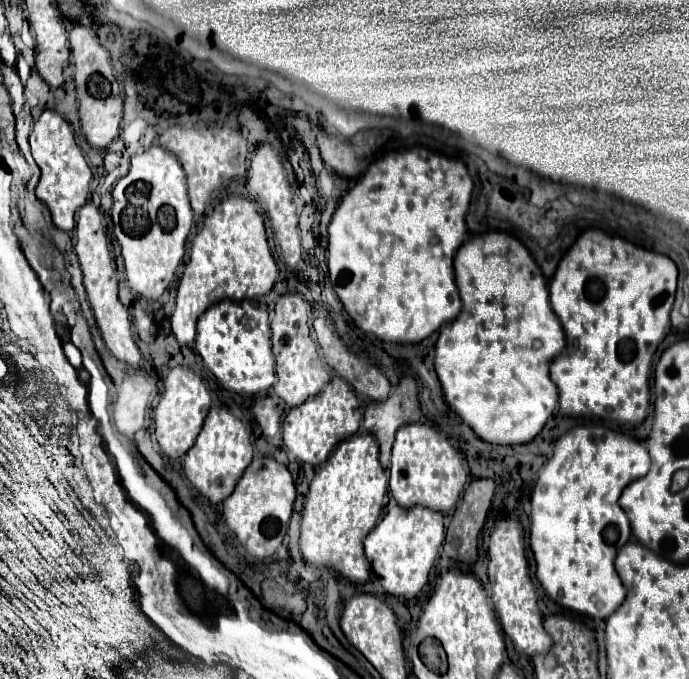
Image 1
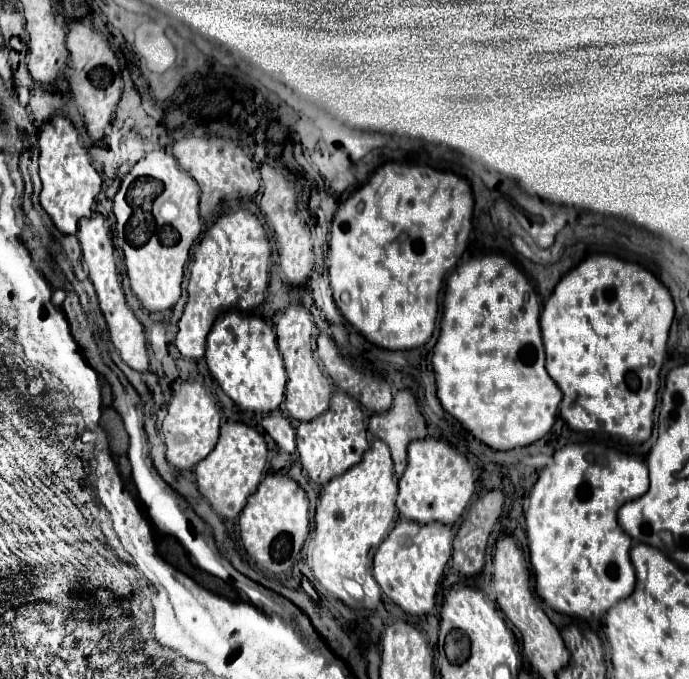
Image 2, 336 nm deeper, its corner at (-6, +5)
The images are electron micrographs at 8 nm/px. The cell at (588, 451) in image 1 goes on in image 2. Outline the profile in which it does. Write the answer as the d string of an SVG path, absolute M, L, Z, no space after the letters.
M575 443L575 445L565 445L561 447L559 451L555 451L553 455L553 463L549 463L537 483L533 485L531 489L531 501L529 501L529 509L525 513L525 531L527 531L527 541L529 541L529 559L531 559L531 567L533 567L533 573L535 573L535 591L537 595L555 611L559 613L565 613L565 615L577 615L577 617L583 617L583 619L601 619L617 601L629 597L629 593L633 591L635 587L635 569L631 565L631 557L629 557L629 549L631 549L631 537L619 529L619 523L617 523L617 509L631 501L631 499L637 499L641 497L645 491L649 489L649 473L647 473L647 465L631 455L623 455L615 449L609 449L605 445L599 445L599 443Z

